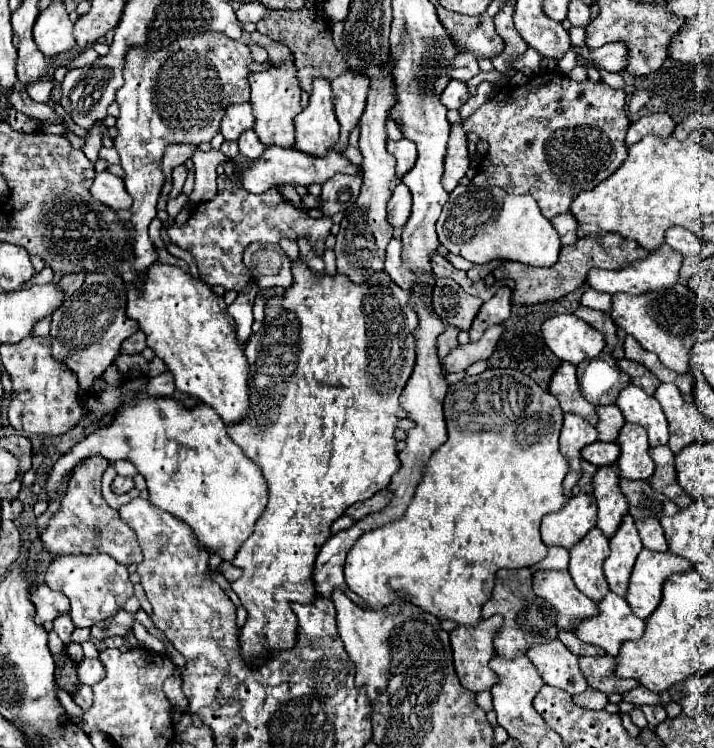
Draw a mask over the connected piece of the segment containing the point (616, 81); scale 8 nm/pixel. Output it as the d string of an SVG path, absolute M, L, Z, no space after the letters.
M599 69L603 82L614 89L620 89L624 86L624 81L619 73L610 73L604 69Z

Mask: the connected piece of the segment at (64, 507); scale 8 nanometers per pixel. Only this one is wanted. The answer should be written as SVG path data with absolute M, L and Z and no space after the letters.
M101 456L88 457L74 473L72 479L68 483L68 491L66 497L60 505L60 509L50 517L48 527L40 533L40 541L44 545L44 549L52 555L52 559L62 557L62 555L82 555L82 553L106 553L112 555L116 561L120 561L122 565L132 565L132 563L140 563L142 561L142 551L136 539L134 529L130 529L124 521L120 521L120 515L116 509L110 509L106 505L106 501L102 499L100 493L100 481L102 481L102 473L106 471L108 461Z

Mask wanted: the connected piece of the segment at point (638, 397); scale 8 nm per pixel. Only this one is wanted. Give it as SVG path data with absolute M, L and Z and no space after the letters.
M628 385L620 391L616 405L624 413L626 421L638 423L648 431L650 447L668 443L668 421L656 397L644 393L638 385Z

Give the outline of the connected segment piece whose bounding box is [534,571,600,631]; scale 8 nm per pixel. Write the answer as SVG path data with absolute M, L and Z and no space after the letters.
M536 571L534 593L554 607L556 625L564 631L574 631L576 621L584 621L600 613L598 603L576 589L568 571Z

